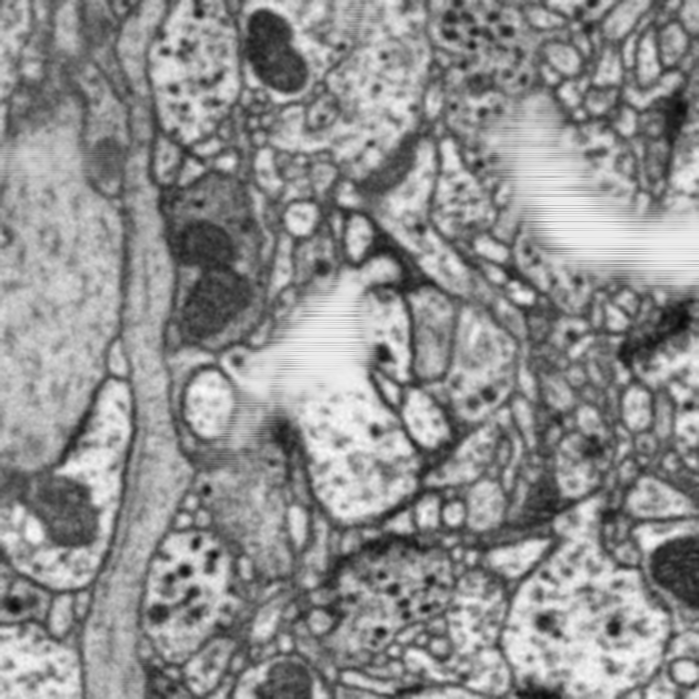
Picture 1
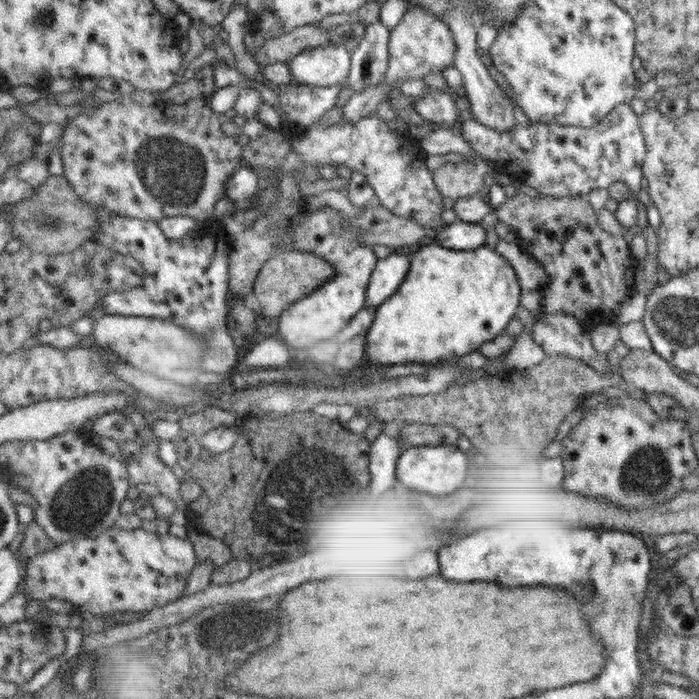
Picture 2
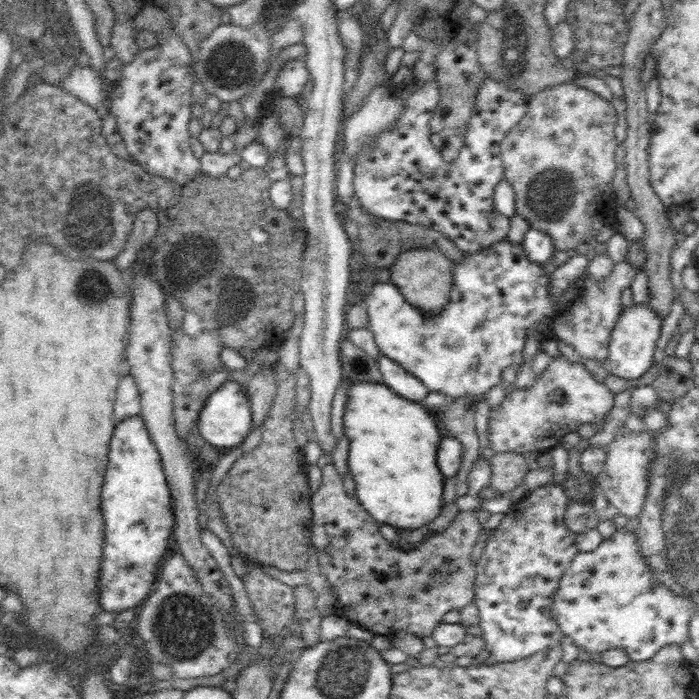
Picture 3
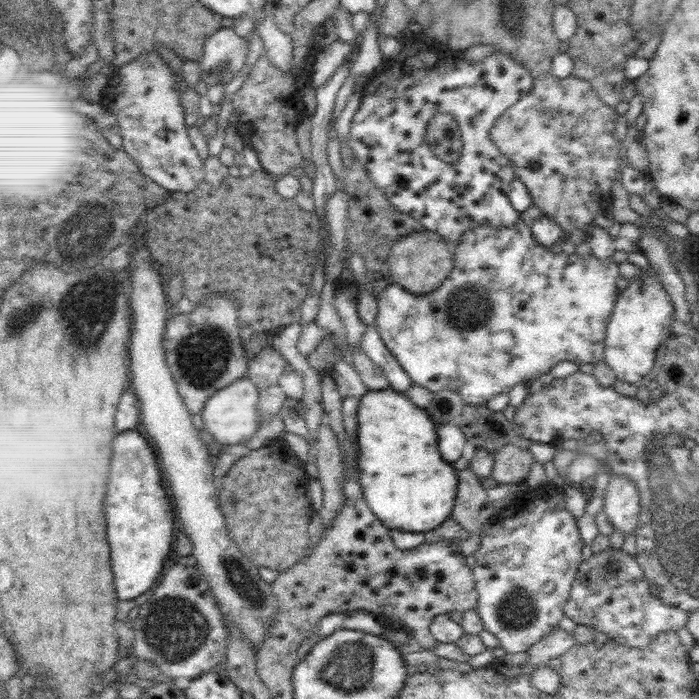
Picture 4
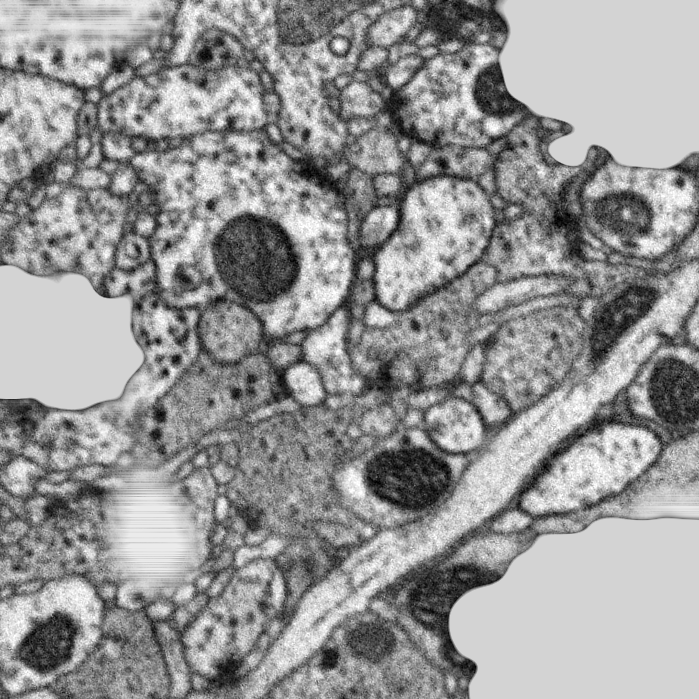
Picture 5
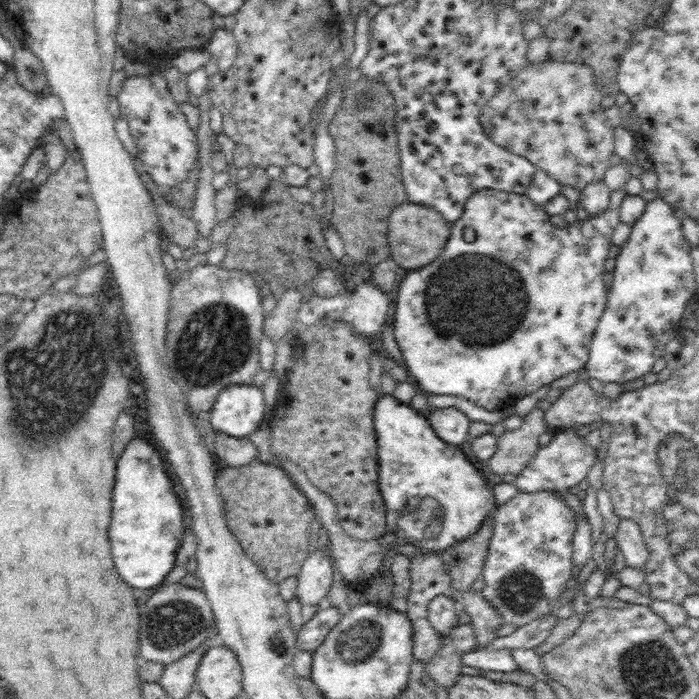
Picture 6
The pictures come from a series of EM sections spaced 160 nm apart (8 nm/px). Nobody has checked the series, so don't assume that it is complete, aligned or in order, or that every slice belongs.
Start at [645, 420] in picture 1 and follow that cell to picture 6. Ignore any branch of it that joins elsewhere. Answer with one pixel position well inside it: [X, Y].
[654, 280]

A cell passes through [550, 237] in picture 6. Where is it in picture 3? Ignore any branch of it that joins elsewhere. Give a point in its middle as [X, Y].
[498, 295]

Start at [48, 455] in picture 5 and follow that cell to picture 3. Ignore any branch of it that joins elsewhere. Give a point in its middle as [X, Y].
[403, 177]

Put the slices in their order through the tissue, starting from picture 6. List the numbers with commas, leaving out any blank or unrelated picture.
6, 5, 4, 3, 2, 1

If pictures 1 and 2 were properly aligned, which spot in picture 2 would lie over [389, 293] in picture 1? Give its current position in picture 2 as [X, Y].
[285, 325]

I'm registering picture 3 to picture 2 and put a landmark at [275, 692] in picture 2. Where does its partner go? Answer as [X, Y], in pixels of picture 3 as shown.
[19, 232]

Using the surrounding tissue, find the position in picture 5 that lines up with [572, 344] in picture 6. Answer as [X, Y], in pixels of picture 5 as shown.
[249, 151]

